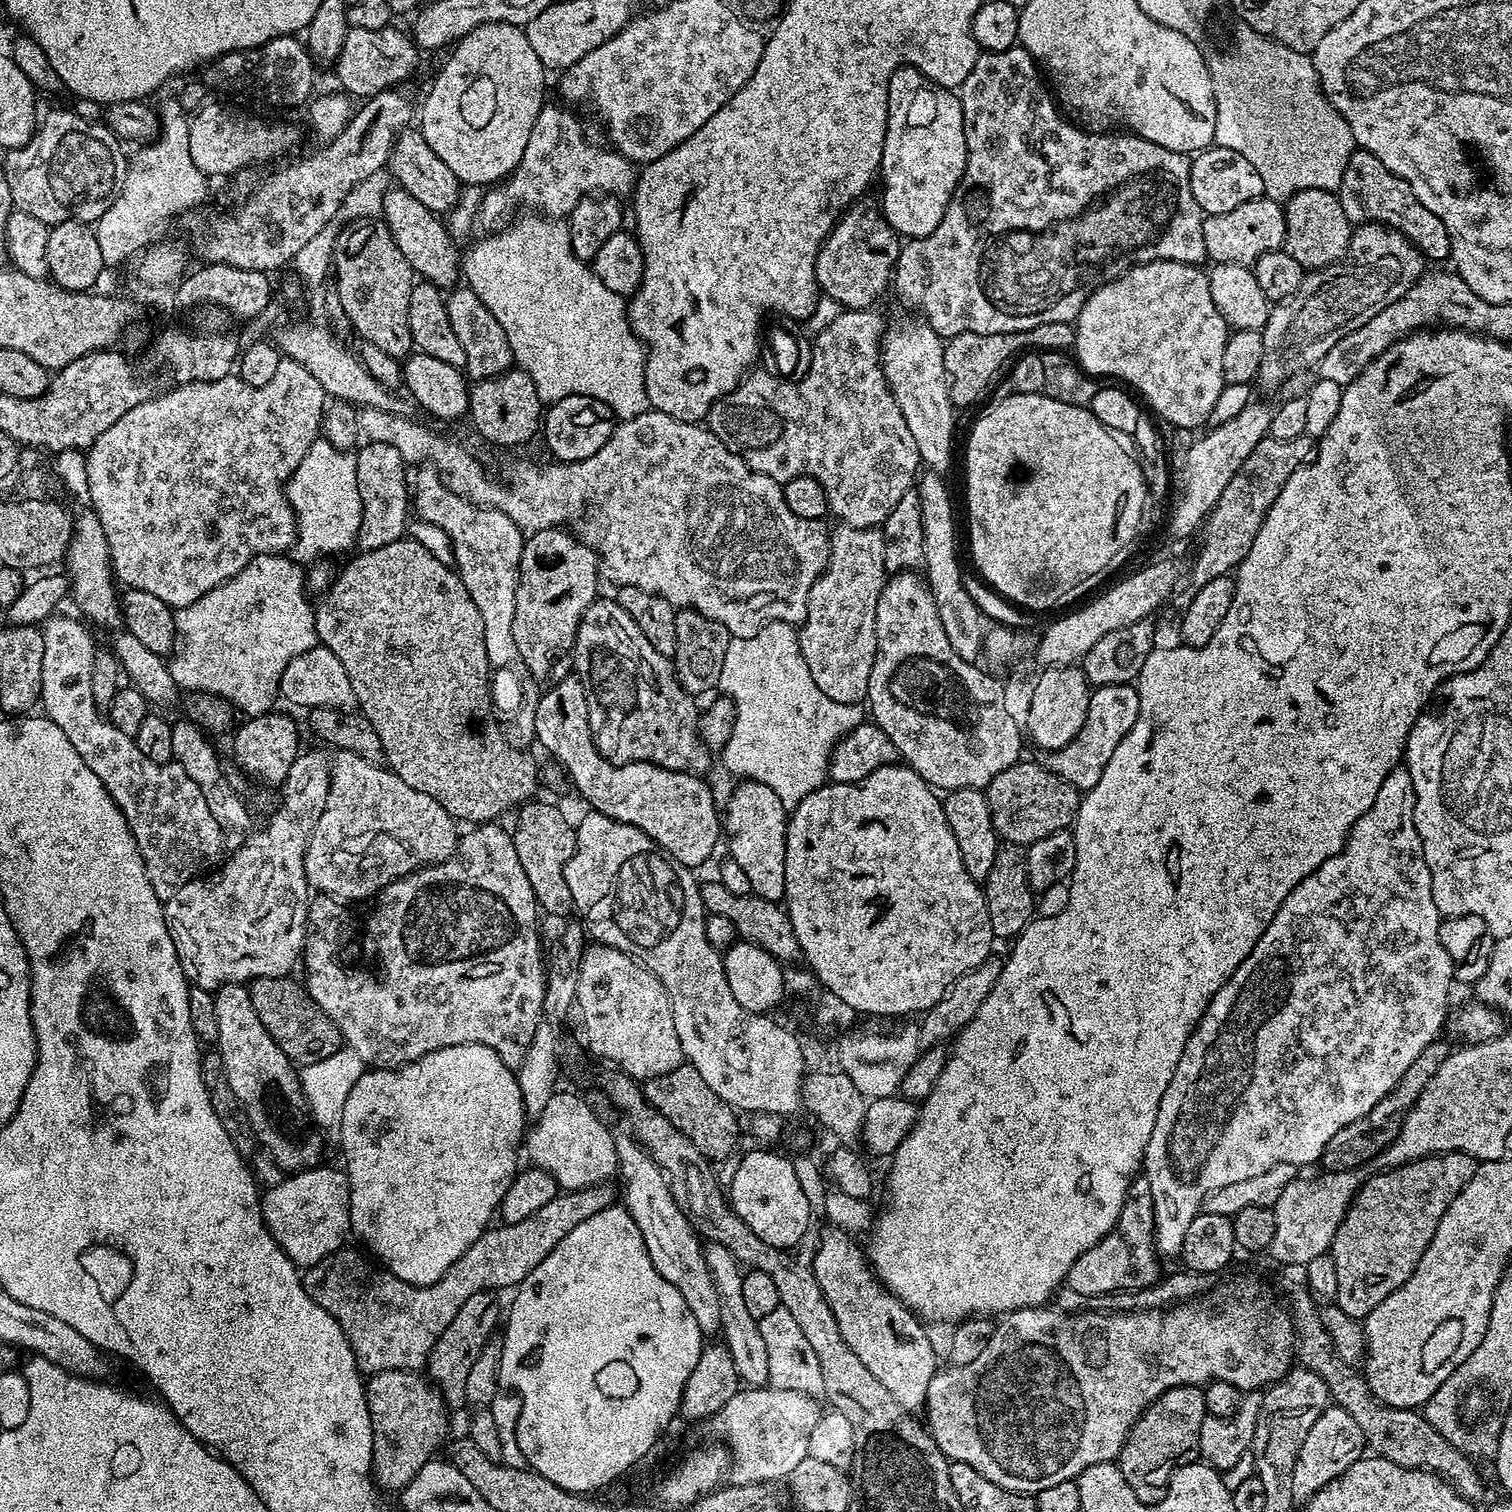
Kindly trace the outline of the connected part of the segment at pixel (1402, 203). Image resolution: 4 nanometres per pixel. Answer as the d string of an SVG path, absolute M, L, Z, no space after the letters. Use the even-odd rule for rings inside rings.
M1357 150L1350 154L1350 162L1346 162L1346 174L1342 174L1338 195L1342 210L1346 210L1346 218L1353 226L1382 224L1392 228L1406 237L1428 262L1447 261L1451 257L1450 234L1446 226L1442 226L1442 218L1438 218L1438 214L1430 214L1430 210L1418 202L1418 194L1410 190L1408 183L1398 178L1398 174L1386 170L1386 165L1367 150Z

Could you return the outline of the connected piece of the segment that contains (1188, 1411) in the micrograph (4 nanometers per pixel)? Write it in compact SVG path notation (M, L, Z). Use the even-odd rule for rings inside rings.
M1183 1384L1177 1388L1166 1390L1156 1401L1144 1411L1128 1431L1126 1442L1118 1457L1118 1465L1122 1477L1130 1484L1133 1494L1144 1504L1158 1502L1167 1490L1168 1480L1179 1467L1197 1463L1200 1447L1198 1446L1198 1430L1202 1430L1204 1417L1208 1415L1204 1401L1204 1388L1194 1384Z

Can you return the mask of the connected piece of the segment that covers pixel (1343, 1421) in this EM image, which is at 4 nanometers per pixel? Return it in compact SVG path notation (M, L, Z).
M1330 1406L1310 1426L1310 1434L1306 1434L1306 1442L1302 1442L1302 1450L1298 1450L1298 1462L1294 1462L1294 1492L1296 1502L1310 1499L1322 1486L1334 1482L1338 1474L1350 1470L1354 1462L1358 1462L1365 1455L1366 1445L1362 1429L1358 1422L1346 1414L1346 1410L1339 1406Z

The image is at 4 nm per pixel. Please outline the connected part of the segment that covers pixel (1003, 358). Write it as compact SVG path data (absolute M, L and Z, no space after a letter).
M1050 322L1042 326L1034 326L1025 332L1011 332L1010 334L967 332L951 337L944 345L944 365L948 375L948 393L952 399L952 407L963 410L971 404L978 403L979 400L987 401L989 399L987 396L997 391L1006 369L1013 363L1017 354L1023 354L1029 350L1059 352L1071 349L1075 342L1075 327L1066 322Z

